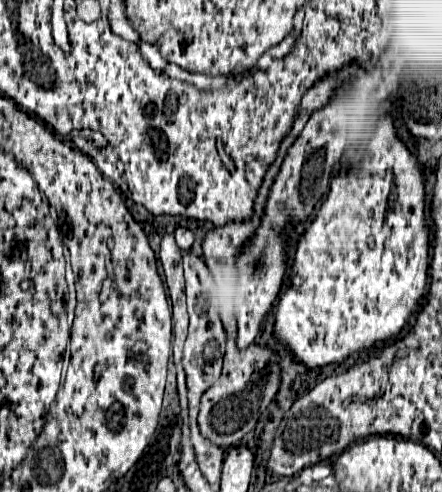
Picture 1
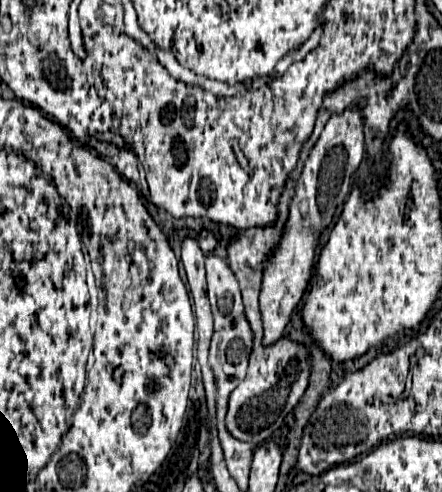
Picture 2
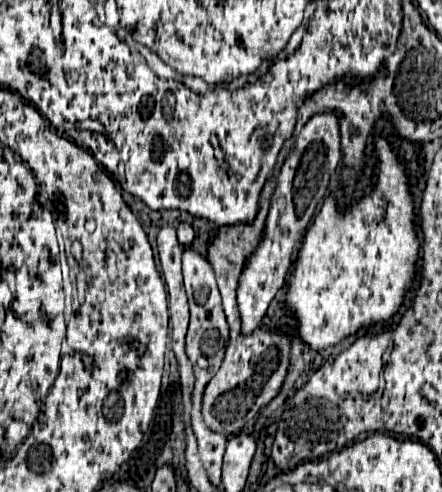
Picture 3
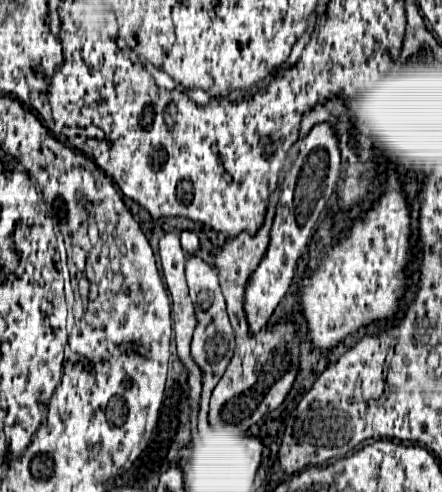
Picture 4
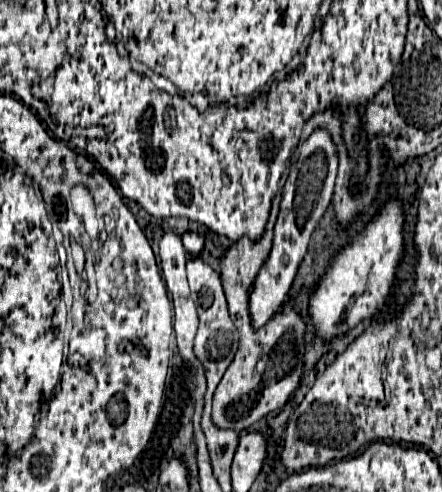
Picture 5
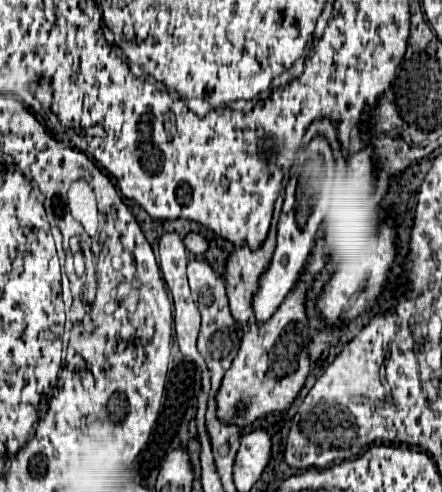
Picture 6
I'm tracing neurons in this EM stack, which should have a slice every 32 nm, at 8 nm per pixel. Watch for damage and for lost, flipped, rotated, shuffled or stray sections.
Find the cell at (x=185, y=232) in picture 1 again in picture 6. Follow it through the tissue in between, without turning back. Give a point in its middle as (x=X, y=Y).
(x=196, y=243)

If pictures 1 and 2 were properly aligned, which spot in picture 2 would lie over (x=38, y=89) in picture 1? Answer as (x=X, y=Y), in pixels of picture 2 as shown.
(x=56, y=94)

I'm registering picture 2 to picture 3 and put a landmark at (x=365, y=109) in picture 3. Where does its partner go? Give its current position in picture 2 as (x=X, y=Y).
(x=386, y=112)

